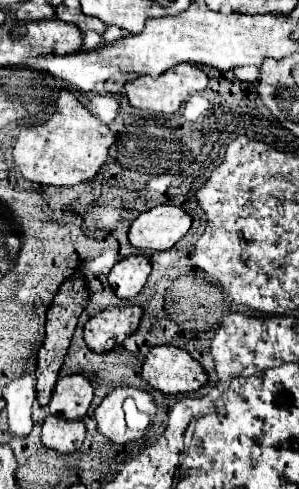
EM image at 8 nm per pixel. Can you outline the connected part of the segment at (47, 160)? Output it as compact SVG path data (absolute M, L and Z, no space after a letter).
M62 90L56 102L56 112L40 126L28 126L26 134L16 136L14 162L22 176L30 182L50 186L76 186L94 178L108 158L110 146L116 142L114 132L90 114L72 92Z

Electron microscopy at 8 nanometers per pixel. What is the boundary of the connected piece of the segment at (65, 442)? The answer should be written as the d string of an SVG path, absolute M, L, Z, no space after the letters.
M48 416L42 426L42 442L60 454L76 452L84 442L84 434L84 420L58 420L58 416Z

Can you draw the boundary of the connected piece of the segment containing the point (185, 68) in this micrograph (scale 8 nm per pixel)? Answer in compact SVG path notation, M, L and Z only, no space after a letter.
M178 64L170 70L166 70L160 78L150 78L150 76L138 76L130 82L124 84L124 94L130 102L132 108L142 108L142 110L152 110L158 114L174 114L192 92L200 92L208 86L208 76L204 70L196 68L194 64Z

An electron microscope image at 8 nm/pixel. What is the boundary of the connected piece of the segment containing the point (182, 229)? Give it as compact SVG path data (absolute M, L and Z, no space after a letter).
M156 206L132 222L128 240L136 248L168 250L190 230L190 224L192 216L180 206Z

